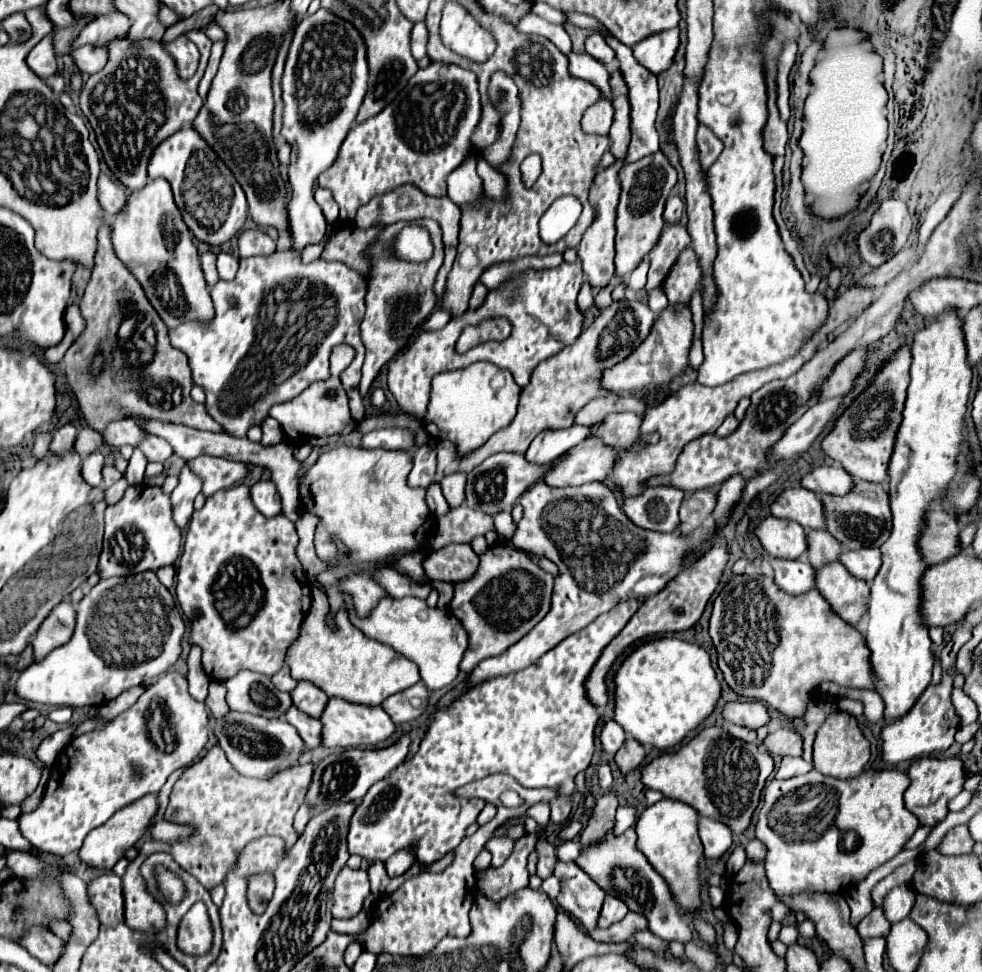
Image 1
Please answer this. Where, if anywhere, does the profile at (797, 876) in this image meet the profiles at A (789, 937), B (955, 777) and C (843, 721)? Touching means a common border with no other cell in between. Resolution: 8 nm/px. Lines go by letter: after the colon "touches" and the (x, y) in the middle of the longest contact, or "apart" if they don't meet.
A: apart
B: touches (903, 799)
C: touches (836, 777)

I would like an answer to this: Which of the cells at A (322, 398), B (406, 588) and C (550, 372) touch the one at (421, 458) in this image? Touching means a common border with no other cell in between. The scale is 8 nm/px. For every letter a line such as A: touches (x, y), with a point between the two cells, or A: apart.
A: apart
B: apart
C: touches (436, 460)

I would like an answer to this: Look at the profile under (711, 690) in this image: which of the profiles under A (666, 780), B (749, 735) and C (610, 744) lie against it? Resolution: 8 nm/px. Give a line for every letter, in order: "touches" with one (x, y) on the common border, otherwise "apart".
A: touches (673, 748)
B: apart
C: touches (620, 725)

